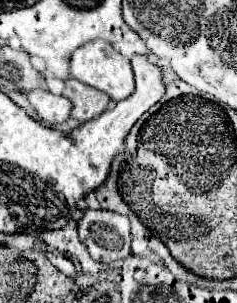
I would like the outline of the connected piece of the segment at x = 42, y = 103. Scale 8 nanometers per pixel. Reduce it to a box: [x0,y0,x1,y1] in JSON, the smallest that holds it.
[29,89,73,127]

